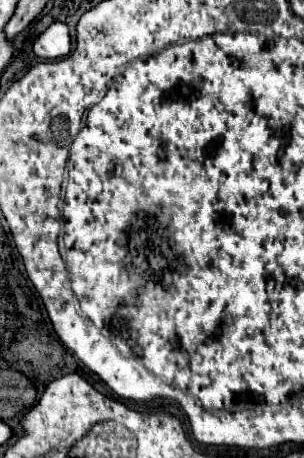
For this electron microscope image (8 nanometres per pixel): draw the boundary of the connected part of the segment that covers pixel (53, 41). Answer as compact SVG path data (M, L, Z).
M62 22L50 24L36 40L34 40L34 54L46 60L56 60L62 58L70 52L72 40L70 40L70 30Z

